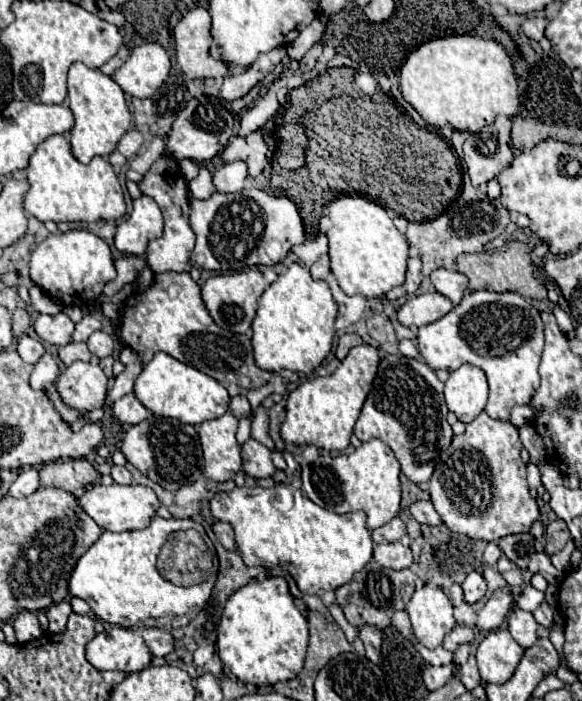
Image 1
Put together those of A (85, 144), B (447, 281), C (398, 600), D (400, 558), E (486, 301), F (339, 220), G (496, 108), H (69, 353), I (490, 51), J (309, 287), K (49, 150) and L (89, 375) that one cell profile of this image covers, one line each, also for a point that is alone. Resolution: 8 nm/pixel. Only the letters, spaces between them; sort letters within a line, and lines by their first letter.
A
B
C
D
E
F
G I
H
J
K
L

